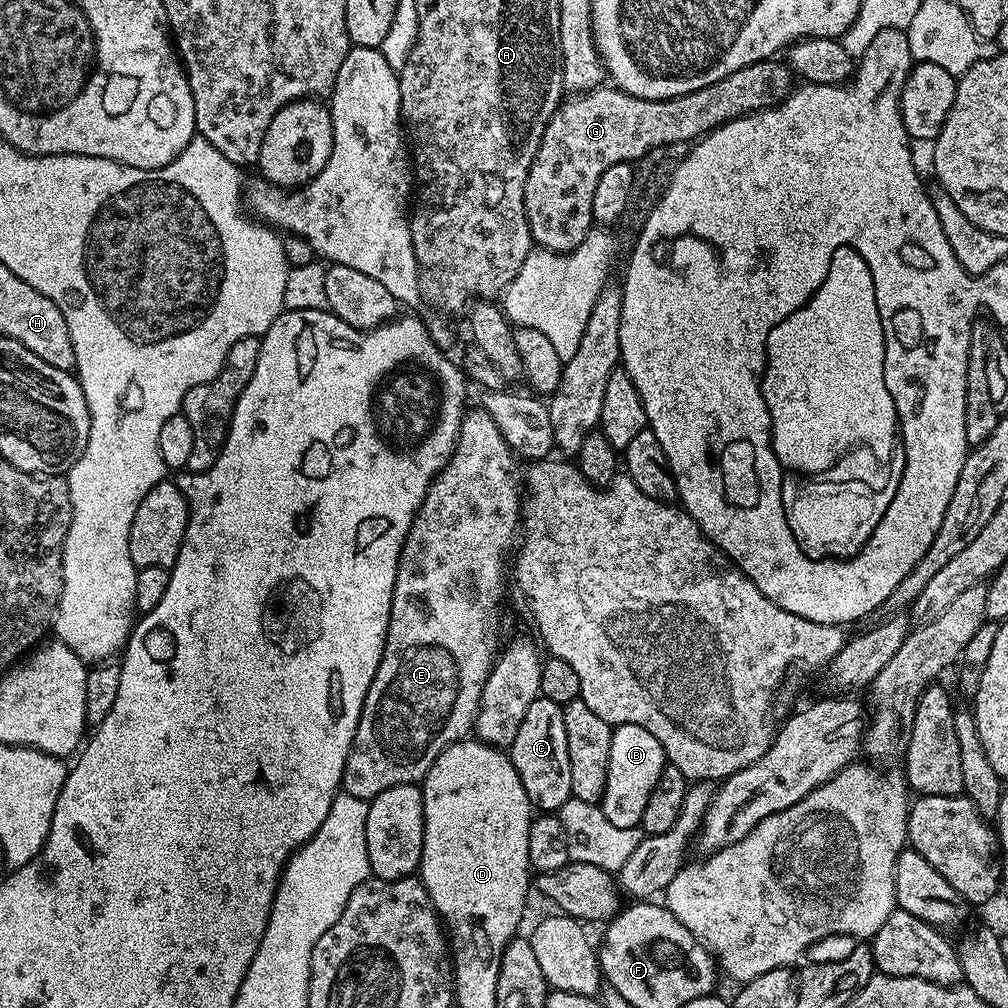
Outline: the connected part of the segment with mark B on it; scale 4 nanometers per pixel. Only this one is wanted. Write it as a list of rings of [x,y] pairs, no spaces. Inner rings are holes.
[[[617,724],[613,727],[602,801],[604,813],[610,823],[619,828],[634,828],[639,825],[642,810],[646,810],[646,798],[650,798],[650,790],[654,788],[654,782],[658,782],[665,763],[662,742],[658,742],[658,738],[650,734],[650,730],[637,724]]]

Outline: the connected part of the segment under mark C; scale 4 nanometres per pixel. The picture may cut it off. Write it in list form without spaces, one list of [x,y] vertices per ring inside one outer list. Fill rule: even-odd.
[[[542,695],[530,702],[526,714],[522,717],[522,726],[518,726],[518,734],[514,734],[510,755],[514,770],[518,770],[518,778],[522,778],[522,786],[533,809],[544,814],[556,814],[565,802],[573,799],[564,709],[558,702]]]

